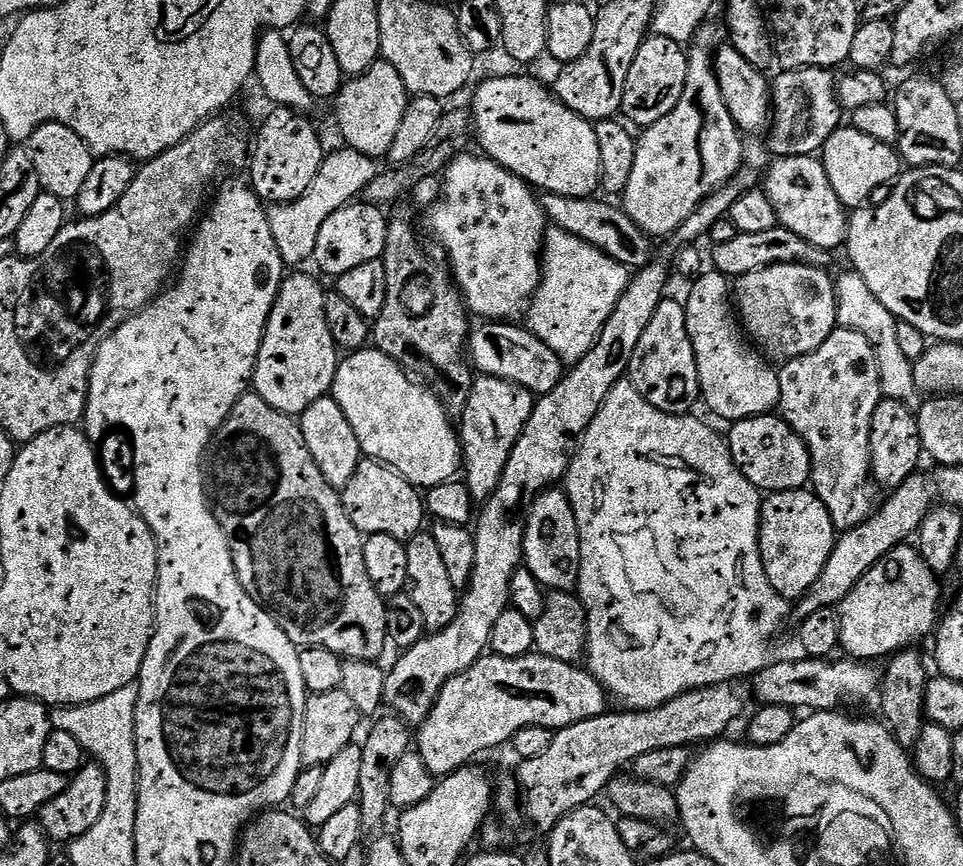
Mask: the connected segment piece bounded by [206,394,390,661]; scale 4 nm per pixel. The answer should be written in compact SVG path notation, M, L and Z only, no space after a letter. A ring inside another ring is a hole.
M246 394L236 403L234 410L222 422L222 426L217 430L212 443L208 445L206 453L206 491L208 499L214 505L216 520L222 526L222 534L226 534L230 554L234 562L234 570L238 582L254 598L254 602L267 610L272 615L274 622L294 642L296 647L302 648L325 648L334 654L338 654L344 660L374 660L379 661L380 655L384 652L384 647L389 647L388 631L386 630L386 610L388 605L385 597L374 590L370 582L370 574L366 574L366 562L364 561L364 541L365 537L346 518L346 510L343 502L340 501L340 492L326 482L322 470L314 462L314 454L306 446L306 438L302 438L302 430L299 423L293 417L282 414L274 410L274 406L266 403L261 396Z

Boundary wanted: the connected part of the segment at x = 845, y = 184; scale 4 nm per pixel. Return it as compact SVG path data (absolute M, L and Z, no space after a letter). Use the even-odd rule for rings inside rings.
M841 126L836 129L834 134L830 134L830 138L824 143L822 149L822 159L826 170L826 178L830 178L830 186L834 186L834 194L838 194L838 198L844 203L844 207L849 210L855 210L867 205L871 201L868 199L879 188L885 187L884 189L887 189L902 172L902 161L893 145L878 142L876 139L862 134L857 128L851 126Z

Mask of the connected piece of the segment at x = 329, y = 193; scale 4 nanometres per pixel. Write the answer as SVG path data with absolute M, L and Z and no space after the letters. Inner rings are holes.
M347 146L341 149L341 152L329 151L325 155L318 174L314 174L314 182L310 182L310 190L306 190L302 198L289 204L273 204L267 209L270 234L274 234L274 246L278 246L278 254L286 266L304 266L307 260L309 263L316 254L322 222L339 208L353 203L378 175L377 161L373 157Z

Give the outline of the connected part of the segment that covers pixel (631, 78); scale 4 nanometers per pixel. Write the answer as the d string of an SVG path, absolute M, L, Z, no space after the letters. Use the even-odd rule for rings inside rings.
M655 34L645 38L638 54L634 54L630 72L626 74L626 86L620 103L623 119L629 125L640 124L639 127L645 129L666 118L666 114L670 114L670 110L678 106L678 98L682 98L687 69L688 54L678 42Z

